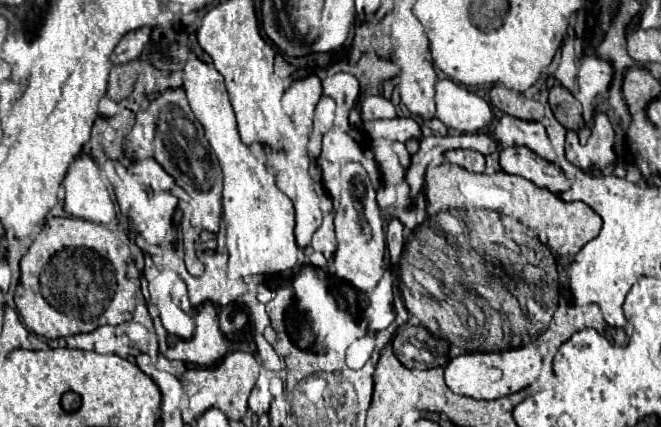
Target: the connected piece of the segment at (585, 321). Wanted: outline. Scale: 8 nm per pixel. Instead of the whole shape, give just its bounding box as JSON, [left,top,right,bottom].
[536,300,610,386]

